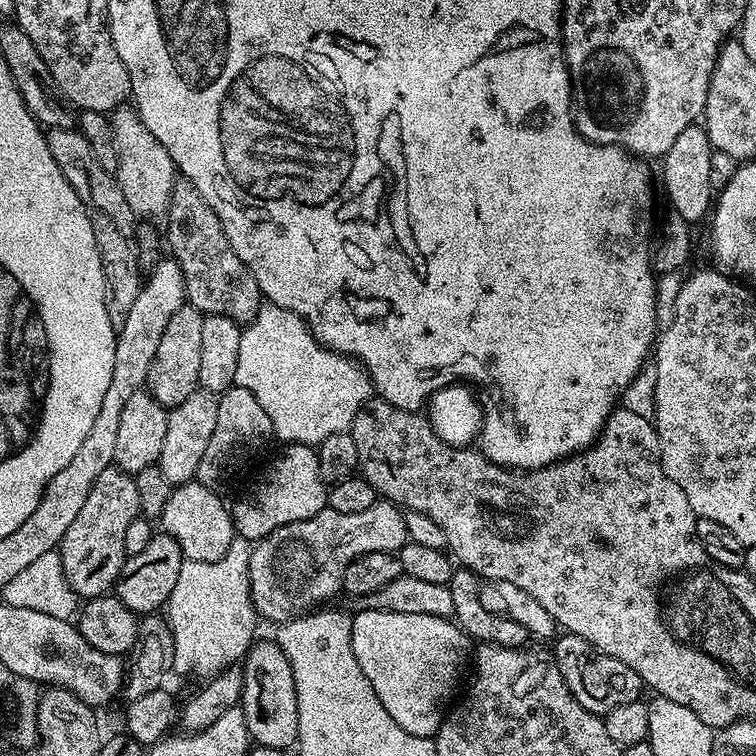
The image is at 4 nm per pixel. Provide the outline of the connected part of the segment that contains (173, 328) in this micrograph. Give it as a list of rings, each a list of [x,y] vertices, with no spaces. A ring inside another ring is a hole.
[[[191,306],[178,310],[178,314],[170,317],[162,338],[158,341],[158,351],[154,353],[154,362],[150,366],[150,374],[146,390],[159,404],[171,410],[177,408],[192,392],[197,391],[200,379],[198,369],[202,358],[202,322],[204,313]]]

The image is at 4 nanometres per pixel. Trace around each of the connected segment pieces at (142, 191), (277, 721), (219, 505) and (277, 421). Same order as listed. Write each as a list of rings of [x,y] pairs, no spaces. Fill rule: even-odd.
[[[121,106],[111,113],[110,119],[112,121],[112,133],[114,134],[114,146],[118,150],[118,162],[120,163],[114,175],[118,186],[122,186],[122,194],[126,194],[126,202],[130,202],[130,210],[134,210],[137,217],[140,218],[163,217],[168,211],[172,191],[178,182],[175,162],[170,158],[166,146],[162,146],[162,142],[158,142],[158,138],[154,138],[154,134],[150,134],[150,130],[146,130],[146,126],[137,114],[135,107]]]
[[[257,639],[245,654],[242,667],[244,681],[239,707],[244,710],[249,737],[262,747],[291,749],[298,741],[298,700],[294,690],[294,674],[290,670],[286,654],[271,639]]]
[[[199,480],[177,484],[172,489],[170,498],[166,498],[166,506],[158,518],[164,523],[163,531],[178,542],[185,560],[194,562],[218,562],[226,550],[230,550],[230,542],[234,538],[232,513],[229,505],[220,501],[215,487],[201,484]]]
[[[261,303],[258,314],[241,331],[238,342],[238,366],[234,370],[235,387],[250,390],[258,398],[266,418],[270,418],[272,435],[289,444],[318,446],[330,434],[347,432],[361,408],[368,403],[374,389],[372,379],[351,356],[332,352],[319,344],[303,316],[294,314],[277,304]]]

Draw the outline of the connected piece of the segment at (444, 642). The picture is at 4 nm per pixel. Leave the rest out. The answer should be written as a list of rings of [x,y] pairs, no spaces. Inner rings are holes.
[[[364,608],[352,616],[354,658],[358,660],[358,666],[362,666],[362,674],[366,674],[386,714],[390,714],[390,718],[394,718],[394,722],[398,722],[406,734],[435,737],[440,721],[445,719],[448,699],[460,680],[460,667],[464,664],[464,651],[468,644],[469,637],[459,624],[442,616],[394,614],[377,608]]]

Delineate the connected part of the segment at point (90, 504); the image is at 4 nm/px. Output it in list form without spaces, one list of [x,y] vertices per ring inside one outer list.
[[[115,466],[102,470],[94,486],[90,486],[86,503],[82,506],[78,518],[74,518],[70,530],[66,530],[58,549],[66,582],[75,590],[77,597],[91,598],[113,591],[126,559],[126,529],[130,527],[130,522],[134,522],[140,515],[135,475]]]

